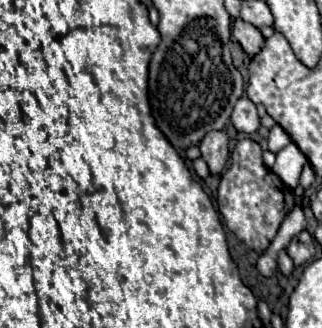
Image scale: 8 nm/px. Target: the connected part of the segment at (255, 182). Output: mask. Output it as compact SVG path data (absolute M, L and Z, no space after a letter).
M240 140L230 154L230 166L222 174L218 186L218 210L228 230L232 230L248 248L262 254L274 240L290 208L294 208L292 190L284 188L282 180L264 166L262 148L254 140Z

